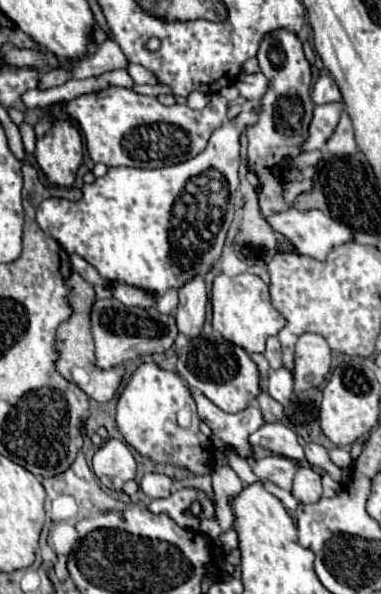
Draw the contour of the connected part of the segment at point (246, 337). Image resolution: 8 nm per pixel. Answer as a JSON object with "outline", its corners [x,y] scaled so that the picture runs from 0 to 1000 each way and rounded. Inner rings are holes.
{"outline":[[[588,416],[556,453],[556,461],[567,461],[556,478],[556,552],[577,559],[598,576],[640,586],[651,596],[693,593],[698,569],[724,566],[751,545],[751,539],[709,512],[703,481],[677,465],[646,458],[648,444],[640,434],[612,416]]]}

